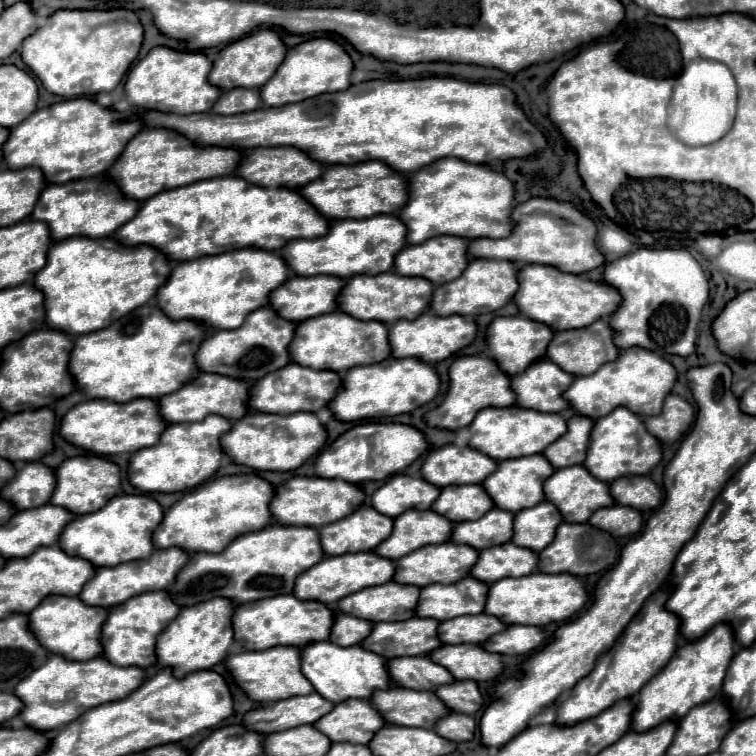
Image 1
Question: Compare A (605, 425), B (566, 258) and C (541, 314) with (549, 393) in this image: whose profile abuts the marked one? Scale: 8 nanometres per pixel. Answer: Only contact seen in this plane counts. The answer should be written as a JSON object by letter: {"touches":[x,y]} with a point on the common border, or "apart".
{"A":"apart","B":"apart","C":"apart"}

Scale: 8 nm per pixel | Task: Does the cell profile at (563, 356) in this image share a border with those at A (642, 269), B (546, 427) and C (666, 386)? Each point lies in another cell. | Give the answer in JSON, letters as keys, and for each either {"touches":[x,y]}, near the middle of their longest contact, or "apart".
{"A":{"touches":[614,333]},"B":"apart","C":{"touches":[599,367]}}

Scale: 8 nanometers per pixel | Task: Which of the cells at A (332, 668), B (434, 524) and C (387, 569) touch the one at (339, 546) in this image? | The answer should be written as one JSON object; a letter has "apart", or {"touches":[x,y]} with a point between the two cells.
{"A":"apart","B":{"touches":[386,536]},"C":{"touches":[349,552]}}

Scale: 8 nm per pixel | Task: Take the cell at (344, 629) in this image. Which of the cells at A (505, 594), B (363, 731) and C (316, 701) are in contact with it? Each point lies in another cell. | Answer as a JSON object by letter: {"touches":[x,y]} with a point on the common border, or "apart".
{"A":"apart","B":"apart","C":"apart"}

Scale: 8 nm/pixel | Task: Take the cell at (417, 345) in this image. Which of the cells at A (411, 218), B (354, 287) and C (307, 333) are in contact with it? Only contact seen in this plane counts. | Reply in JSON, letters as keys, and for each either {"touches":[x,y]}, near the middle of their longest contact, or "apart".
{"A":"apart","B":{"touches":[410,319]},"C":{"touches":[389,341]}}

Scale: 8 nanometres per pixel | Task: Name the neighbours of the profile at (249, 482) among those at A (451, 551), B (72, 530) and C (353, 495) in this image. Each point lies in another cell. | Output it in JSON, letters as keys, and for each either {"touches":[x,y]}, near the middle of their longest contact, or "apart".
{"A":"apart","B":{"touches":[156,528]},"C":{"touches":[269,506]}}

